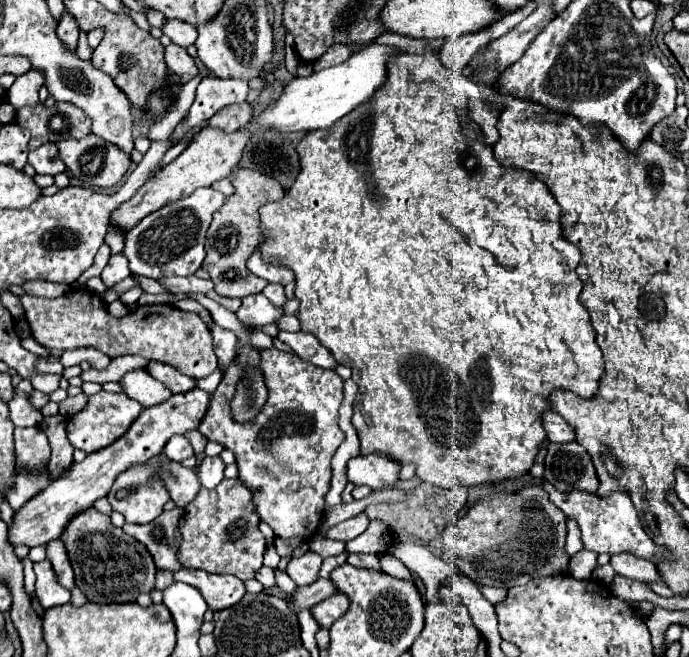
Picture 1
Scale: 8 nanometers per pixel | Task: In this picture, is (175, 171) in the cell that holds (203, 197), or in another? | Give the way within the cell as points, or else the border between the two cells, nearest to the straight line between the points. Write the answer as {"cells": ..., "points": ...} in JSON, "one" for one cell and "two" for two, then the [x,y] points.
{"cells":"two","points":[[145,218],[148,214],[152,214],[152,212],[160,210],[160,208],[176,200],[186,198],[186,196],[195,192],[198,188],[211,187]]}

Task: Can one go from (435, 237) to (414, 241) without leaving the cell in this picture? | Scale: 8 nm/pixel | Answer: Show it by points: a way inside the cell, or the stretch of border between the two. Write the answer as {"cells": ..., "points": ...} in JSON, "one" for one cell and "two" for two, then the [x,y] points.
{"cells":"one","points":[[427,245]]}

